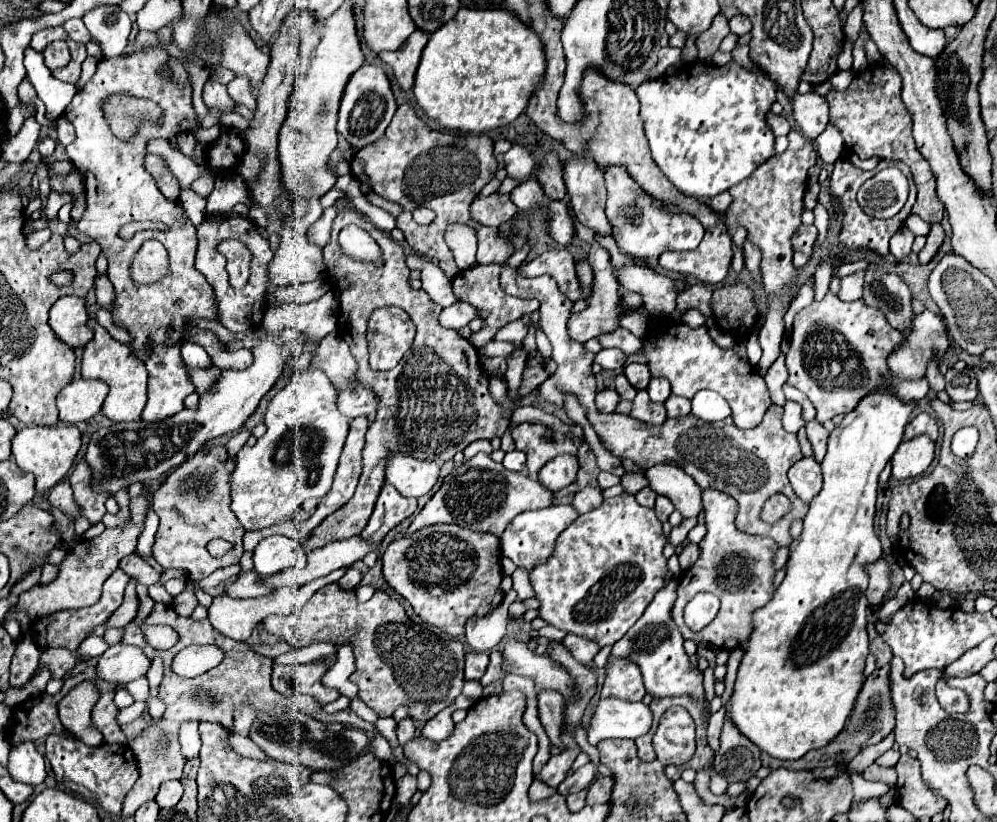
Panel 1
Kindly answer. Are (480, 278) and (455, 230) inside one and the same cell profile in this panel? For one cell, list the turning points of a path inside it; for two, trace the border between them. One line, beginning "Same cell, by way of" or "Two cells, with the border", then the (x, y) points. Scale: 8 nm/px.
Two cells, with the border (459, 271), (471, 270), (477, 268), (478, 266)

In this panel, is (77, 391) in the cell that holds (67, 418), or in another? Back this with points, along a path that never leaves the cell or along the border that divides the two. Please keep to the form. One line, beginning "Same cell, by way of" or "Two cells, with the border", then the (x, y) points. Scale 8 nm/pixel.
Same cell, by way of (70, 405)

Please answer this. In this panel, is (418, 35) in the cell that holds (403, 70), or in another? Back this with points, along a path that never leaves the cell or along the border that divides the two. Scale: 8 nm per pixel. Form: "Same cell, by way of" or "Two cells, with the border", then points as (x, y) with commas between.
Same cell, by way of (407, 52)

